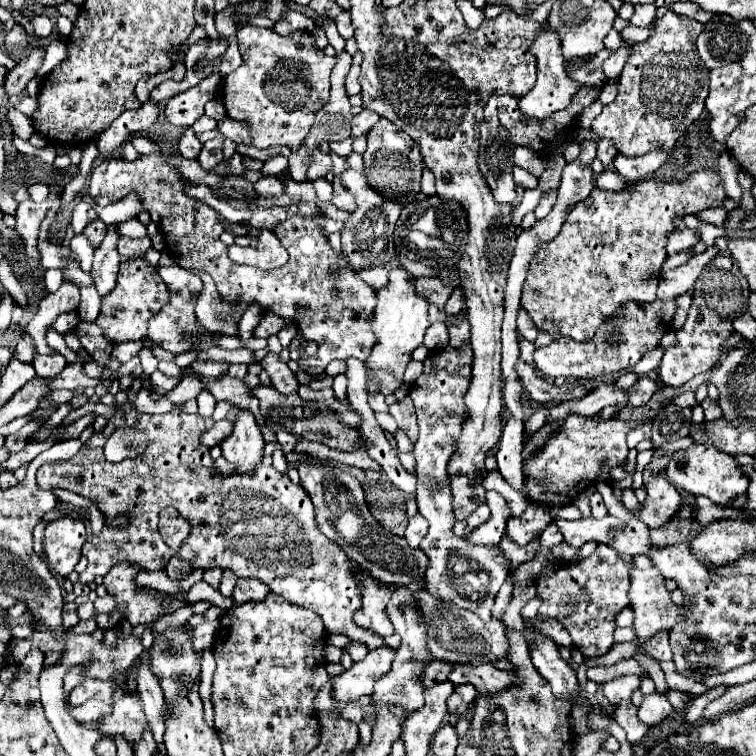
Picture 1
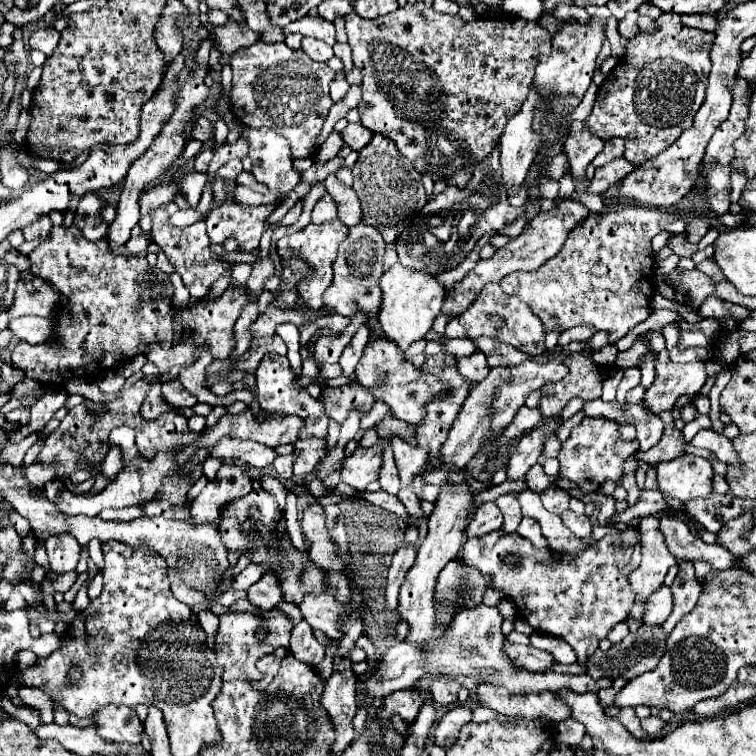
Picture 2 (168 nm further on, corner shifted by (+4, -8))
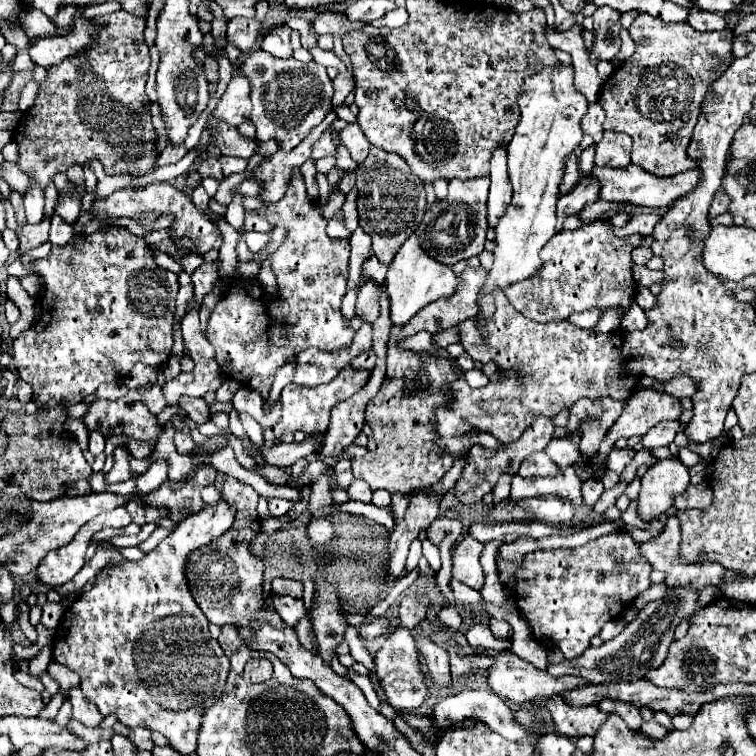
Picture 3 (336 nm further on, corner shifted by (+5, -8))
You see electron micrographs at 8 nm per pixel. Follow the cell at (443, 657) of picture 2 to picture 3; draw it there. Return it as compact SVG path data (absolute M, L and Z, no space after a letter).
M465 646L465 648L459 648L459 652L463 654L481 654L481 656L495 656L497 658L497 664L493 668L489 668L489 686L491 690L505 702L509 704L525 704L537 696L553 696L553 694L559 694L559 692L565 692L567 688L579 688L583 684L587 684L585 680L579 680L579 676L551 676L549 672L543 672L543 670L537 670L533 664L525 662L523 658L515 656L513 652L495 652L495 650L479 650L479 648L473 648L473 646Z

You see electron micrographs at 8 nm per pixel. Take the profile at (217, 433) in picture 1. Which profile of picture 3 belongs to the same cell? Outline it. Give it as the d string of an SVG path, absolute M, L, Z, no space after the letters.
M305 436L303 442L291 442L291 444L279 444L273 450L267 452L267 462L277 466L291 466L297 460L309 456L311 452L319 450L323 446L321 440L315 440L313 436Z

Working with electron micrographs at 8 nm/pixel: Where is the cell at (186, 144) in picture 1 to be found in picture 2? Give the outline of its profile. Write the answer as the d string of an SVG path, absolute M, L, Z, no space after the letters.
M210 148L202 150L202 152L194 158L194 170L196 170L196 172L206 172L206 170L208 170L208 164L210 164L210 160L212 160L212 156L214 156L214 152L212 152Z

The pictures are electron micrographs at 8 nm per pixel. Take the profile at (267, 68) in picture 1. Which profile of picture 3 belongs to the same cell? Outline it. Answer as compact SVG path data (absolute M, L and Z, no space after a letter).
M257 50L243 60L237 72L243 72L251 80L251 122L257 126L255 138L265 142L275 140L283 152L291 152L331 110L333 82L321 64L303 64L295 58L275 60L267 52Z

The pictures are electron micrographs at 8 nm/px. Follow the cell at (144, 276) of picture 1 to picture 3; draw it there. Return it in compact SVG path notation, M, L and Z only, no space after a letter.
M109 230L109 232L95 232L89 236L83 234L75 234L65 246L53 246L49 258L43 260L33 260L33 270L35 274L39 274L43 278L43 290L41 290L41 298L39 298L39 320L25 332L19 334L19 338L13 342L13 364L21 376L21 380L25 380L31 388L33 388L33 402L41 408L47 410L55 404L79 404L83 402L87 396L95 394L97 388L105 382L117 382L123 380L137 362L143 362L151 368L159 368L167 362L171 348L173 348L173 318L175 318L175 298L177 298L177 274L157 266L155 256L151 252L151 248L147 248L147 242L143 238L137 238L133 234L129 234L127 230Z

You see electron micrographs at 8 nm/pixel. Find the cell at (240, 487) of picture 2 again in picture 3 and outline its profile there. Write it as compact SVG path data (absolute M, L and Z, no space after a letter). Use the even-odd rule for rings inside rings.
M223 500L217 506L205 506L179 522L179 526L141 560L107 566L97 576L91 592L81 594L63 614L53 638L53 660L81 676L83 694L97 704L103 716L115 714L119 722L129 728L143 726L157 730L183 754L195 752L201 716L207 706L211 706L211 698L217 698L223 692L227 680L227 656L219 648L219 642L211 638L209 620L191 596L187 584L187 556L223 536L231 528L233 516L235 510ZM181 616L193 622L179 622ZM173 618L177 618L177 622L173 622Z

